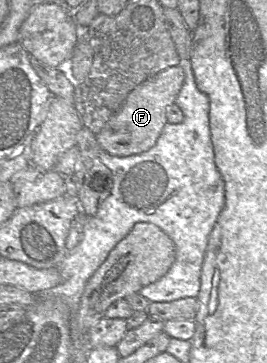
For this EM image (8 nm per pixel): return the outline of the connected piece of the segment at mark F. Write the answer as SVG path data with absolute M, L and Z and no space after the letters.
M177 65L157 73L136 86L128 94L120 109L95 135L100 148L118 157L140 154L152 148L167 123L167 109L175 103L184 78L183 69Z

